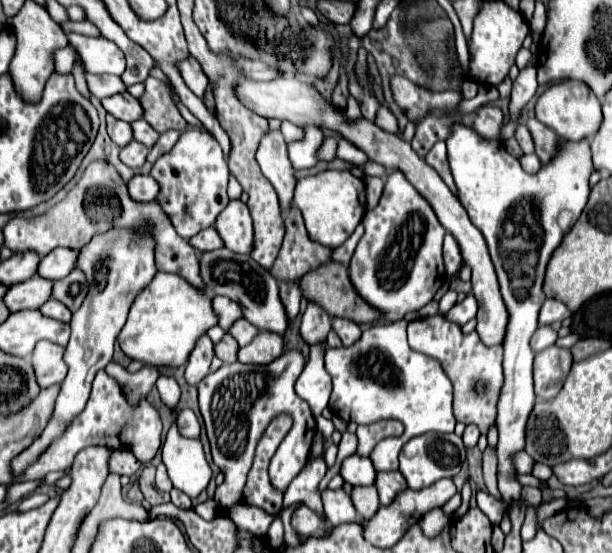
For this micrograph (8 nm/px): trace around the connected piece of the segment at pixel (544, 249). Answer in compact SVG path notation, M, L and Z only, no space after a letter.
M453 123L449 129L447 161L457 185L457 195L471 223L483 233L499 277L501 295L509 311L509 329L503 343L505 385L499 397L497 429L497 479L505 503L521 501L521 489L513 455L525 449L527 419L535 405L533 389L533 359L529 345L539 327L539 309L545 301L543 281L547 265L561 245L563 237L573 229L589 199L591 151L589 143L561 143L559 155L545 165L537 175L524 173L520 161L510 155L500 141L480 137L477 131L463 123Z

